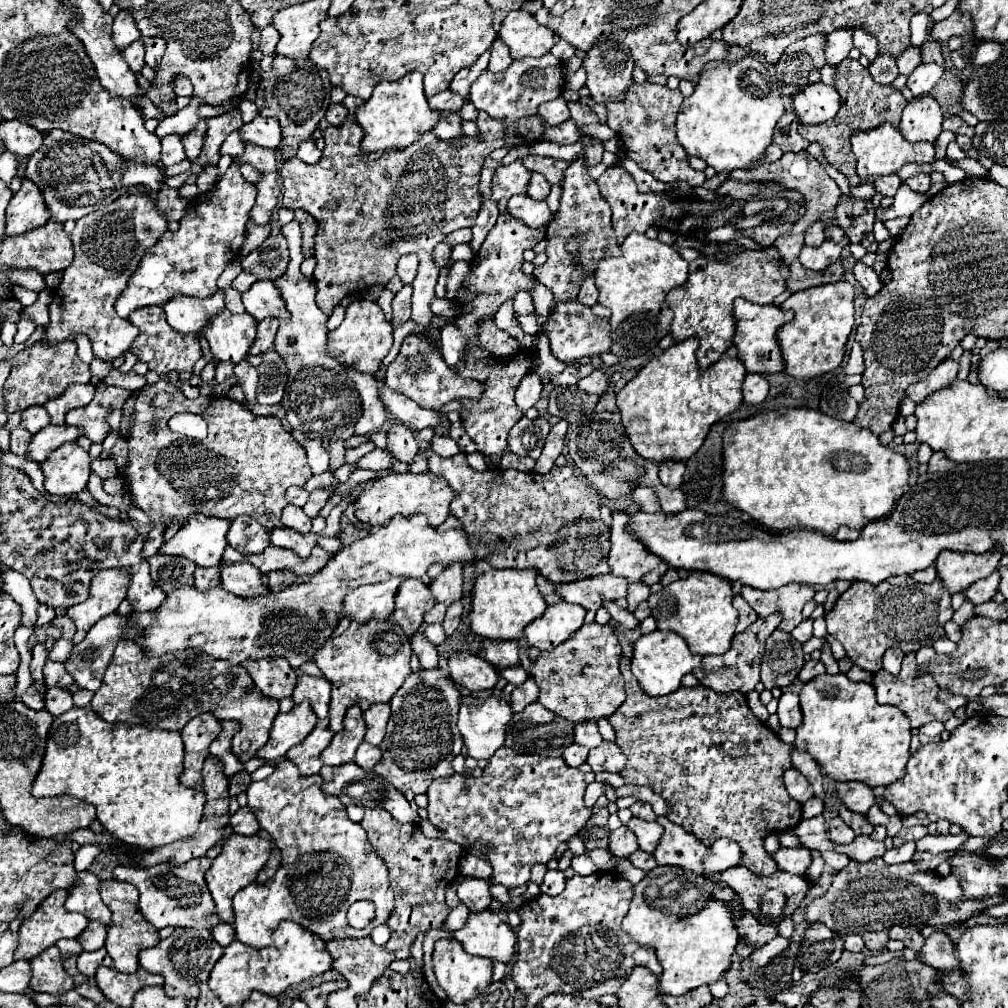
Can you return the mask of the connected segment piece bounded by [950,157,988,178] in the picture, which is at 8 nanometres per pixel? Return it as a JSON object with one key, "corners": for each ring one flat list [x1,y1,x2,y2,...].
{"corners":[[966,157,961,160,950,159,950,162,956,162,956,166,961,168,968,178,983,178,988,174,988,170,985,169,977,160,972,158]]}

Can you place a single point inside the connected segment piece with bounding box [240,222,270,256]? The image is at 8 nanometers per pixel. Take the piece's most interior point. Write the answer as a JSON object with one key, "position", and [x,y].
{"position":[255,235]}

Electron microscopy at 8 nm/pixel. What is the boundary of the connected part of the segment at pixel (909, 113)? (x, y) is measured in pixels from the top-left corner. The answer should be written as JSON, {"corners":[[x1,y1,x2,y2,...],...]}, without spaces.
{"corners":[[922,96,914,98,902,112,902,120,898,130,908,142,928,140,934,142,936,136,942,132,942,110,934,98]]}

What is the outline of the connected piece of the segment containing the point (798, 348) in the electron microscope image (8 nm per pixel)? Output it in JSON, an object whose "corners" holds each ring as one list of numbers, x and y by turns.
{"corners":[[848,282,822,284,790,294,780,306,782,310,792,310,794,320,778,330,778,342,782,346,782,356,786,364,786,374,794,378,810,380,814,376,832,372,840,366,848,334,854,328,854,288]]}

